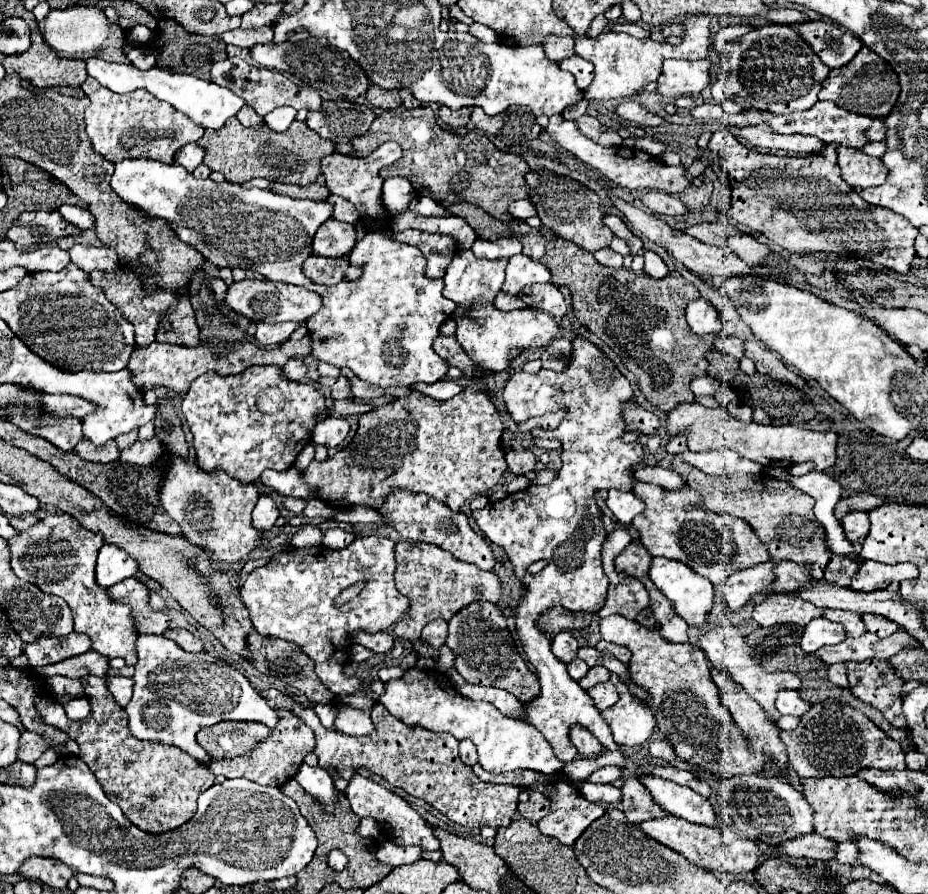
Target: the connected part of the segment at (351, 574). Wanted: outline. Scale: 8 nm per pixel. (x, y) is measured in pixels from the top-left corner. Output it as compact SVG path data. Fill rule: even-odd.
M367 536L355 538L343 550L313 546L295 548L293 552L275 552L269 564L255 568L241 588L241 598L249 608L255 630L261 636L295 642L315 662L317 676L333 694L355 694L361 682L355 676L347 678L343 674L349 658L345 652L349 646L349 634L357 630L387 630L409 610L409 600L395 588L393 582L393 548L395 542L389 538ZM361 578L367 578L367 584L359 596L341 608L335 608L333 600L337 594Z

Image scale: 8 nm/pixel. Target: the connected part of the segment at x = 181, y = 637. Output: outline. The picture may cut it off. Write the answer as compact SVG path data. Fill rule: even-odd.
M167 628L163 632L165 638L173 640L177 646L181 646L185 652L201 652L203 650L203 644L201 640L197 640L191 632L187 630L181 630L181 628Z

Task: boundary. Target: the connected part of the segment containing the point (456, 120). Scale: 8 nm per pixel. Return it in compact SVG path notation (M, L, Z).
M441 106L439 108L439 118L451 126L451 128L461 128L461 126L467 126L469 122L469 116L471 116L471 110L469 108L461 108L461 110L451 110L451 108L445 108Z

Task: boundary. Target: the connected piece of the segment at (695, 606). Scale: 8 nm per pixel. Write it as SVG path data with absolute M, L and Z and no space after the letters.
M653 558L649 578L657 586L657 590L671 602L673 612L677 616L681 616L689 626L693 626L693 628L707 626L711 610L713 610L713 602L715 602L713 584L711 584L709 578L699 576L687 564L677 562L677 560L669 560L669 558Z

